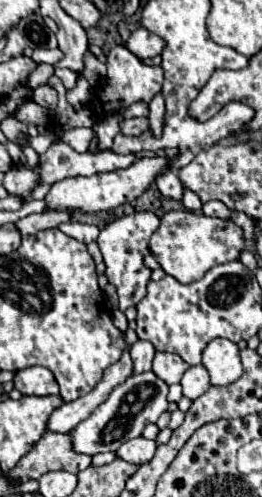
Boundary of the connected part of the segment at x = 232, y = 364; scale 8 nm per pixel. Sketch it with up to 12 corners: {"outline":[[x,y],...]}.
{"outline":[[213,339],[203,349],[211,385],[243,375],[239,347]]}

